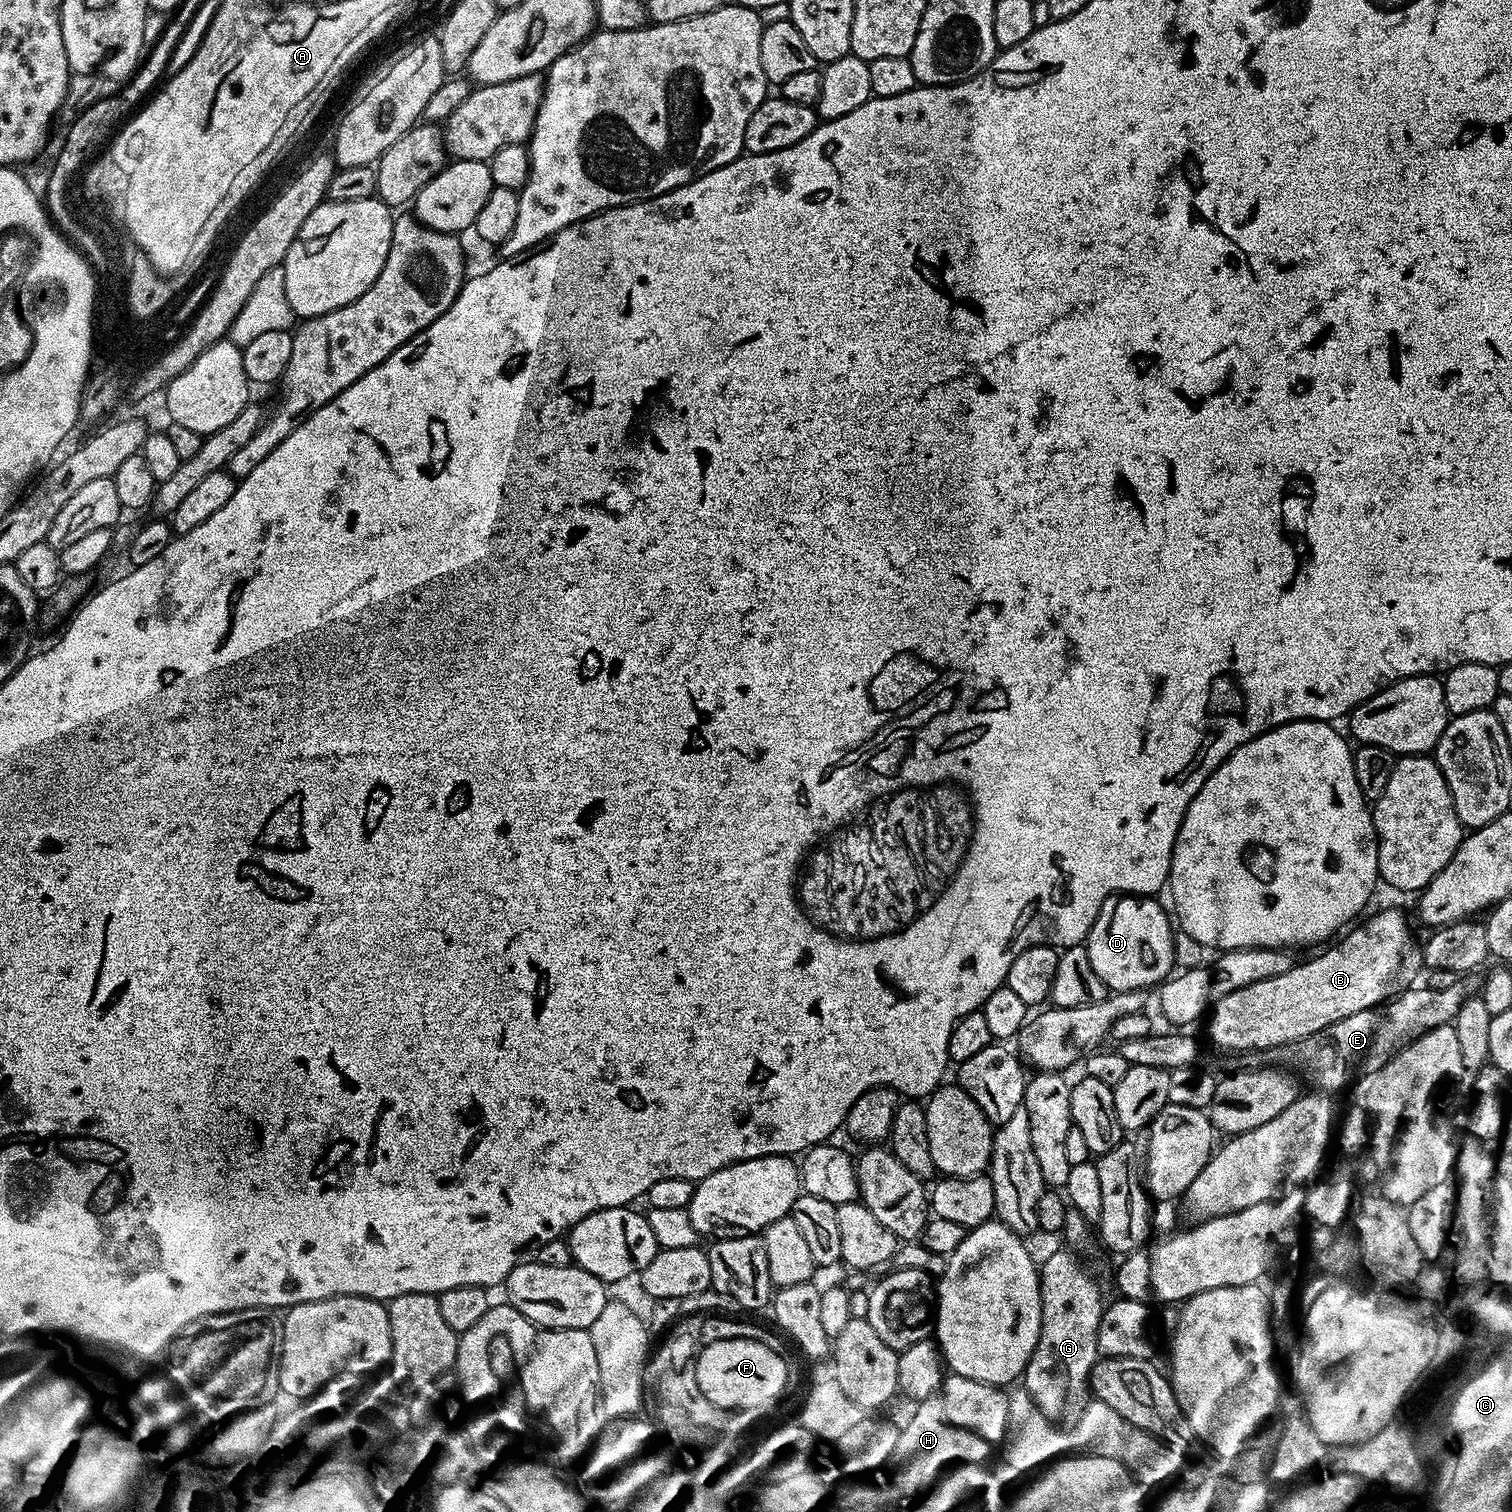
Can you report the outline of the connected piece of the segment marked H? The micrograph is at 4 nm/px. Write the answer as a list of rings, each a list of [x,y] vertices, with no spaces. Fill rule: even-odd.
[[[955,1374],[945,1375],[944,1380],[938,1386],[938,1390],[934,1390],[934,1394],[930,1394],[930,1398],[919,1401],[915,1405],[916,1408],[912,1412],[912,1417],[909,1418],[905,1424],[902,1424],[900,1428],[900,1441],[896,1447],[896,1454],[894,1457],[895,1463],[900,1463],[896,1468],[896,1484],[900,1488],[905,1488],[908,1492],[916,1492],[922,1488],[931,1489],[936,1479],[943,1474],[944,1471],[949,1468],[949,1470],[955,1469],[961,1464],[984,1464],[988,1462],[988,1459],[996,1452],[996,1447],[1003,1445],[1005,1443],[1008,1434],[1008,1397],[1009,1393],[1005,1391],[1003,1387],[997,1386],[995,1384],[987,1384],[986,1382],[974,1382],[970,1378],[962,1378],[961,1376]]]

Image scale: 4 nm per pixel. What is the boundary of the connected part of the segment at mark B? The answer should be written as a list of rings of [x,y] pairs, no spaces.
[[[1384,908],[1374,913],[1369,920],[1363,920],[1320,950],[1325,952],[1309,960],[1301,959],[1290,970],[1286,970],[1286,974],[1278,974],[1278,978],[1266,978],[1266,982],[1254,982],[1254,986],[1242,986],[1242,990],[1226,994],[1226,998],[1213,1004],[1207,1013],[1209,1038],[1224,1052],[1256,1052],[1259,1048],[1280,1048],[1283,1044],[1295,1046],[1308,1036],[1326,1030],[1326,1026],[1334,1022],[1350,1018],[1350,1014],[1358,1014],[1358,1010],[1375,1008],[1413,987],[1419,981],[1416,979],[1420,972],[1422,976],[1424,950],[1418,940],[1416,944],[1416,936],[1407,918],[1396,908]]]

